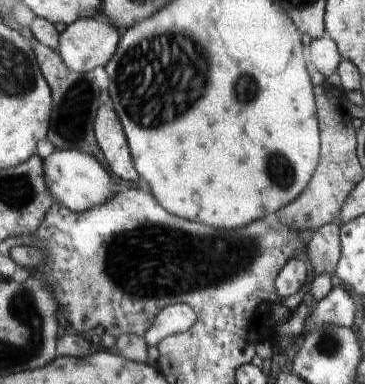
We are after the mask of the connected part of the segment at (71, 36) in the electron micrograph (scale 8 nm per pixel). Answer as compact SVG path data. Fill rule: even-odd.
M80 18L59 35L58 53L73 72L105 67L118 47L122 31L100 19Z

